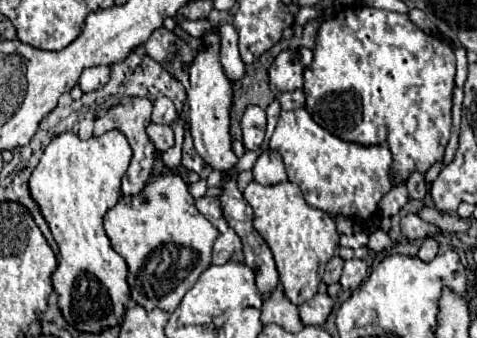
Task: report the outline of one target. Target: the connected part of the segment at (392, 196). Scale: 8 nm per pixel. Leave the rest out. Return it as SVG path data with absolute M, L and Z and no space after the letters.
M399 184L399 186L393 186L393 188L381 198L381 204L377 206L377 210L379 210L381 216L395 216L395 214L399 214L399 212L405 208L407 200L409 200L407 188L405 188L405 184Z

